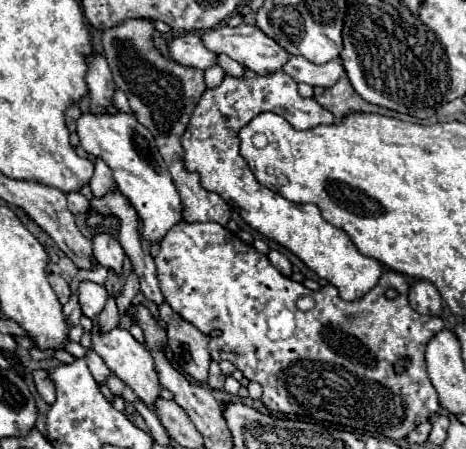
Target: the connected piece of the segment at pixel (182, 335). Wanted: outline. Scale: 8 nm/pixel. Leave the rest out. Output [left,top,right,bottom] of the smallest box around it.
[159,304,211,382]

